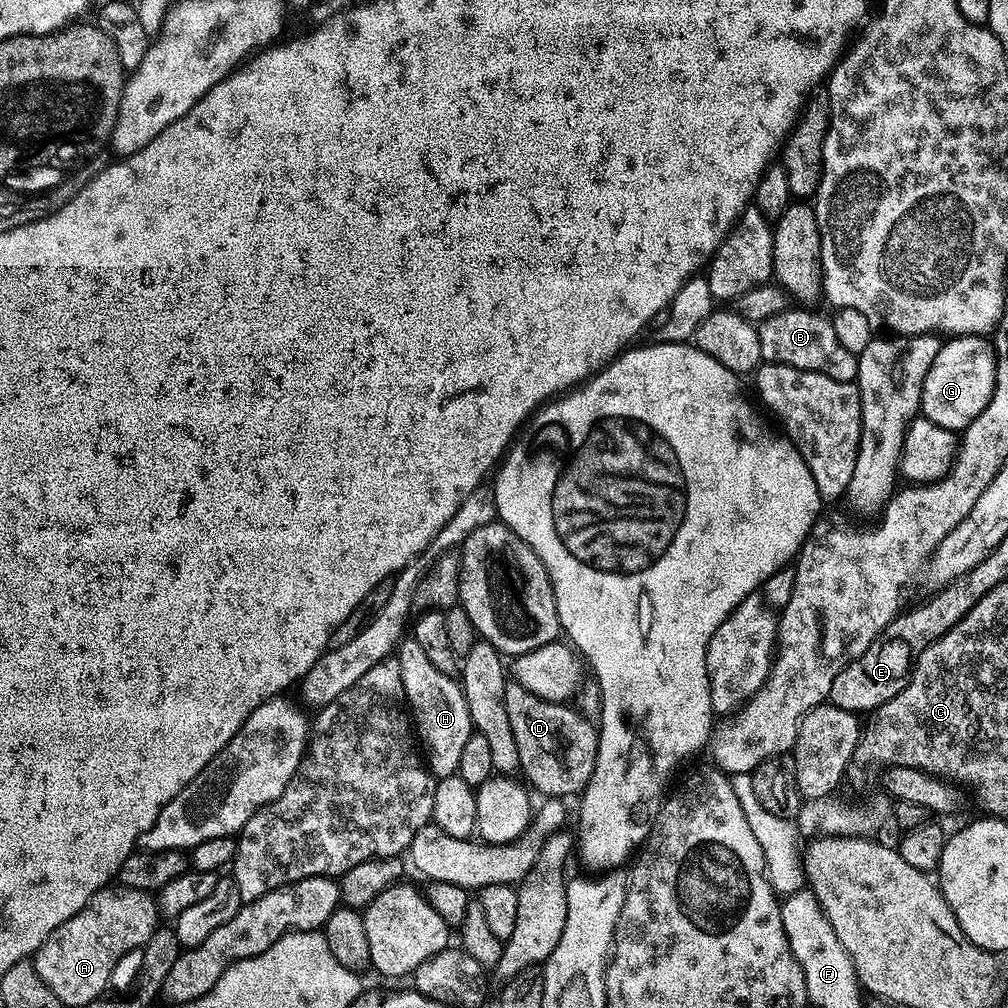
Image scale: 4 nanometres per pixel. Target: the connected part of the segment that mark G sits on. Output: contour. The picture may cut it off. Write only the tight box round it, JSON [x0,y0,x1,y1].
[920,336,996,433]

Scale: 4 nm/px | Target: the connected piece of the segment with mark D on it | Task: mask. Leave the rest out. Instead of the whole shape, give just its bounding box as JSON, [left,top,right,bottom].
[506,682,597,798]

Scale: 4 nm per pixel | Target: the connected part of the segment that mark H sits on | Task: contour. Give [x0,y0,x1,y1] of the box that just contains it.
[396,641,474,778]

